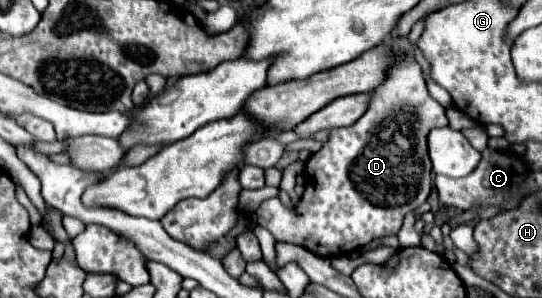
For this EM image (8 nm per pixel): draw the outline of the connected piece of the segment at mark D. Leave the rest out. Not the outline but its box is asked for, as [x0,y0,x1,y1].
[257,62,449,258]

